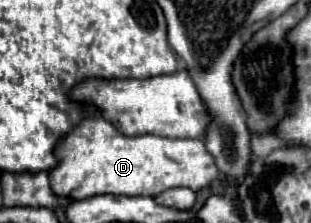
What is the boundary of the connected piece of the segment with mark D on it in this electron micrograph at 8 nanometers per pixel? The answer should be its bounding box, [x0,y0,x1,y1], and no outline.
[48,116,218,198]

